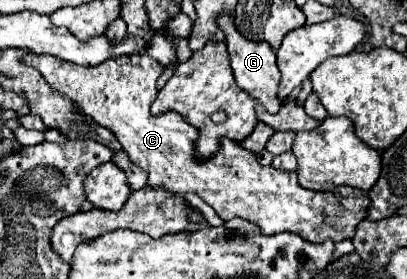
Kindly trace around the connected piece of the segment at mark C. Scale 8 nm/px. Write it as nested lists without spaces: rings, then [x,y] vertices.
[[[27,54],[23,62],[37,68],[53,92],[71,98],[81,112],[93,118],[99,126],[111,130],[131,162],[149,174],[149,186],[161,186],[173,194],[193,192],[225,222],[239,216],[259,224],[265,234],[295,232],[309,242],[323,242],[327,238],[339,242],[353,238],[357,224],[367,216],[369,198],[365,192],[351,186],[339,186],[335,192],[311,192],[299,186],[295,172],[261,166],[253,152],[229,138],[221,138],[215,156],[197,158],[195,144],[199,130],[195,126],[187,124],[177,112],[165,112],[161,116],[151,114],[157,80],[165,68],[161,68],[161,64],[149,54],[129,56],[129,60],[105,60],[93,68],[37,54]]]

